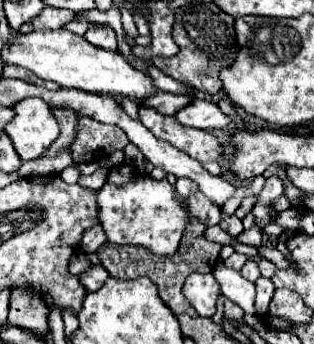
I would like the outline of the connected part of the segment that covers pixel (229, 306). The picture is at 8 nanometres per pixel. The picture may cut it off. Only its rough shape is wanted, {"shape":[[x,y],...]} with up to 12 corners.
{"shape":[[225,297],[225,317],[243,321],[243,309]]}

